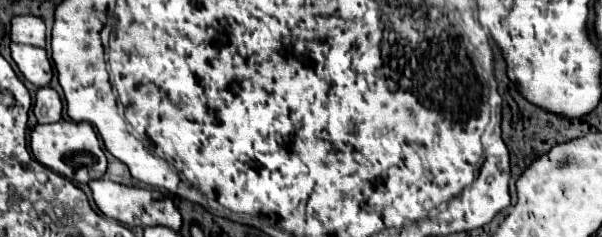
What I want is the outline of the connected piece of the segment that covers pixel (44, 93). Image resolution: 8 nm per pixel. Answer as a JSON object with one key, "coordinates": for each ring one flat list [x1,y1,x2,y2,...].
{"coordinates":[[39,88,37,96,35,96,35,116,39,120,39,124,51,124,51,122,59,122,61,120,61,98,53,88]]}

